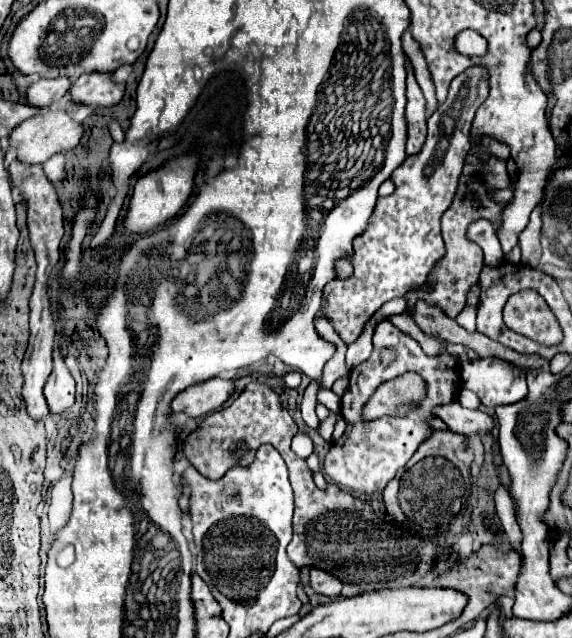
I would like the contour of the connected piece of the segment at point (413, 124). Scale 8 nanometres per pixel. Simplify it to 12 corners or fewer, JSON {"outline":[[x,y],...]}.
{"outline":[[410,59],[406,77],[406,153],[426,139],[426,99]]}

